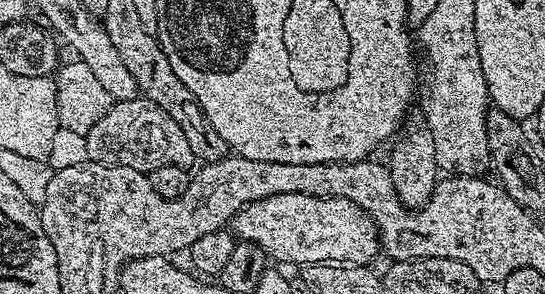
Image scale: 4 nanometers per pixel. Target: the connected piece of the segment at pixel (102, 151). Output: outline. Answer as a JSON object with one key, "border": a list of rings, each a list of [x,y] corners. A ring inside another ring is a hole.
{"border":[[[145,99],[114,101],[104,119],[100,119],[100,123],[96,123],[96,127],[84,136],[89,160],[105,165],[123,165],[144,174],[165,165],[189,168],[196,161],[188,138],[184,136],[184,131],[180,131],[180,123]]]}

